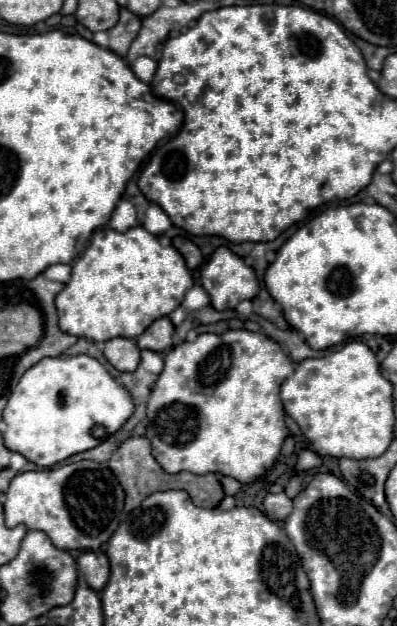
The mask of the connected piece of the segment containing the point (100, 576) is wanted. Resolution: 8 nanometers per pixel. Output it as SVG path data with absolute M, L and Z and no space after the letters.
M85 551L77 559L77 567L91 589L101 591L105 587L109 577L109 561L103 551Z

